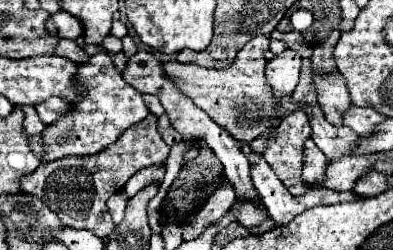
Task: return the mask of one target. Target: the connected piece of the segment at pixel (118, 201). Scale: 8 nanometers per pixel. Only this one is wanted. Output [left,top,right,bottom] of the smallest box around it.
[107,192,127,224]

